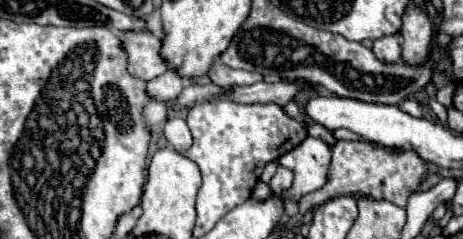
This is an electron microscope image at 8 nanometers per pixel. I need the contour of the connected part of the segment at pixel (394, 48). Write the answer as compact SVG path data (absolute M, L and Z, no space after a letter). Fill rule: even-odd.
M387 35L375 41L373 45L373 53L385 61L385 63L397 63L401 59L401 43L399 43L399 35Z

